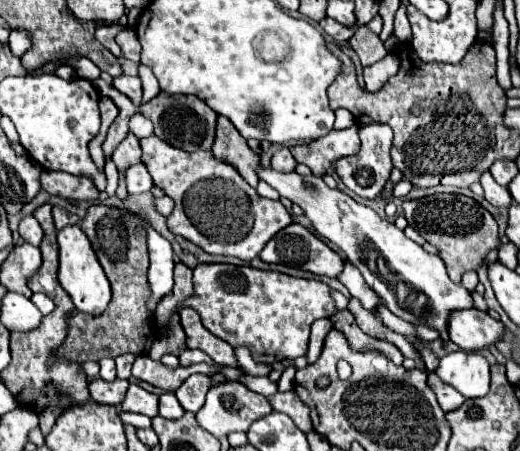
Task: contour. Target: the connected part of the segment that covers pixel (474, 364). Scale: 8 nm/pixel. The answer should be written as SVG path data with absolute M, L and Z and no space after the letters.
M447 353L439 359L435 373L465 397L483 397L489 393L489 363L479 353Z

